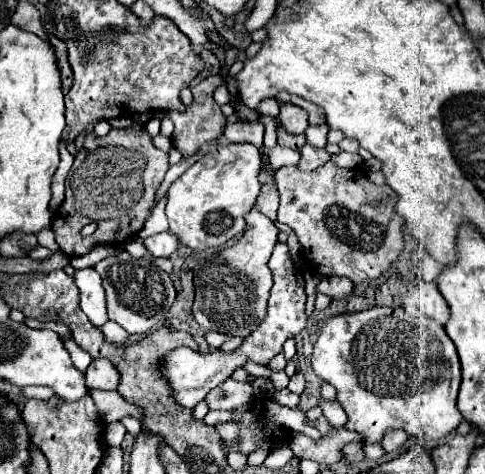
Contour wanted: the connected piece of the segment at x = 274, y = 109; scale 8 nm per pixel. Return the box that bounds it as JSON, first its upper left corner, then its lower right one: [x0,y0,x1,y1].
[256,98,280,117]

